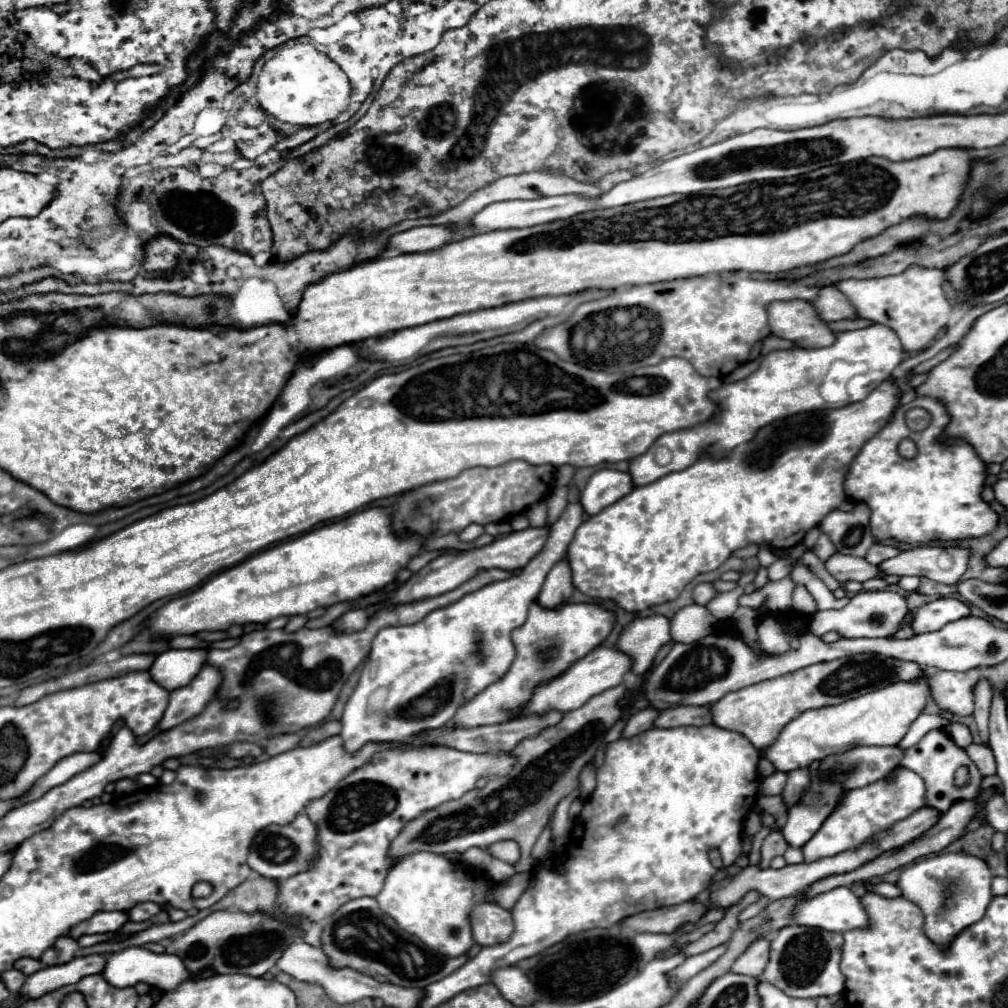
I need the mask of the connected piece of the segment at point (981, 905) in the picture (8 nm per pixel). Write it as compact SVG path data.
M942 853L916 861L902 871L898 881L902 897L922 909L926 921L924 931L938 945L948 945L948 939L984 917L992 901L990 883L992 875L988 865L982 859L964 853Z

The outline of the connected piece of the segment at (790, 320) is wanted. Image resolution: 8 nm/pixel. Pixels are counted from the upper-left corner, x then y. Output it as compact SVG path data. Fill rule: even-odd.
M776 301L768 305L768 317L770 317L772 335L792 341L794 347L820 349L836 341L836 331L832 331L824 321L820 321L820 317L816 317L816 309L812 309L808 301Z

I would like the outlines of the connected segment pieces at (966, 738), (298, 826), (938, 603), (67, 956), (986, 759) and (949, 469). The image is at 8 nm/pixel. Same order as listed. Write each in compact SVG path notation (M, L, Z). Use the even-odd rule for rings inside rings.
M952 723L948 735L952 737L952 741L954 741L960 749L966 749L966 747L972 743L972 735L970 735L970 731L968 731L964 725L960 725L960 723Z
M300 813L286 827L270 825L270 827L262 829L256 835L256 839L254 839L252 847L250 847L248 865L250 865L250 869L254 869L262 877L268 877L268 879L274 879L274 881L282 881L282 879L294 877L296 873L302 873L302 871L310 869L316 853L318 853L316 825L310 821L310 817L306 813Z
M942 597L942 599L936 599L932 603L922 605L916 611L916 619L912 623L912 631L914 631L914 635L938 631L946 623L956 621L962 615L970 615L970 609L962 601L952 599L952 597Z
M60 937L54 947L50 947L40 959L44 965L62 965L62 963L68 963L76 957L76 949L78 949L78 943L76 939L72 937Z
M972 743L968 749L966 749L968 757L976 763L976 767L980 769L982 775L994 775L996 773L996 761L994 761L994 755L992 751L986 747L986 745L976 745Z
M916 397L908 405L898 407L894 421L872 437L856 455L846 475L846 495L850 501L862 501L872 509L870 527L874 539L896 539L906 543L926 543L932 539L968 539L990 533L998 515L982 501L982 485L986 479L986 463L974 449L962 441L940 445L936 437L948 423L942 403L928 397ZM922 407L930 413L930 425L924 431L910 431L904 415L908 409ZM910 437L918 453L914 459L904 459L898 453L900 439Z

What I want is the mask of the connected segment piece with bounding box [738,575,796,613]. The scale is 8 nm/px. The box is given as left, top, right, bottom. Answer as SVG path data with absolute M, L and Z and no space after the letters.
M788 577L780 579L780 581L768 581L760 593L750 593L750 595L742 595L740 597L740 605L742 607L752 607L758 609L762 603L768 603L772 613L786 613L792 609L792 591L794 591L794 581Z

